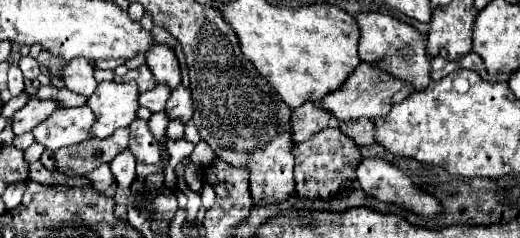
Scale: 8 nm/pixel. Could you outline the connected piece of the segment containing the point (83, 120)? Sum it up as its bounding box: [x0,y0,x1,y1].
[32,106,94,152]

